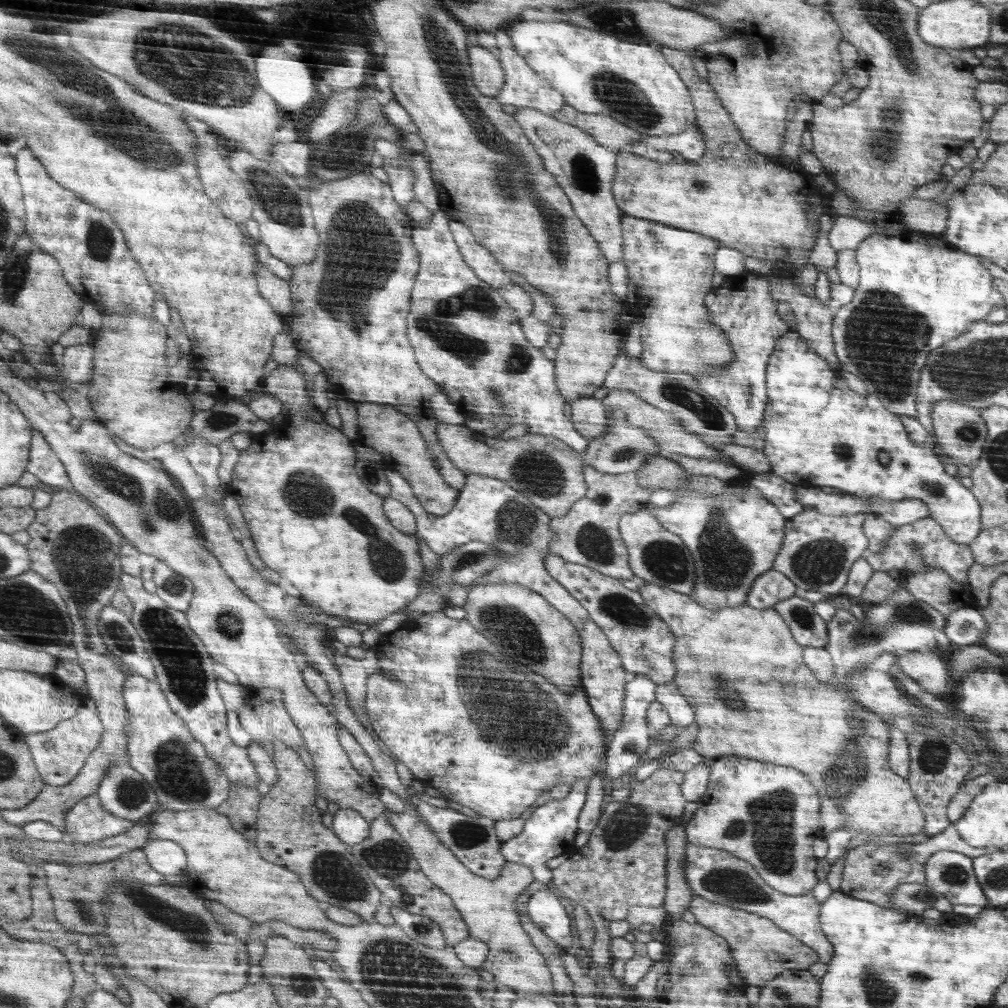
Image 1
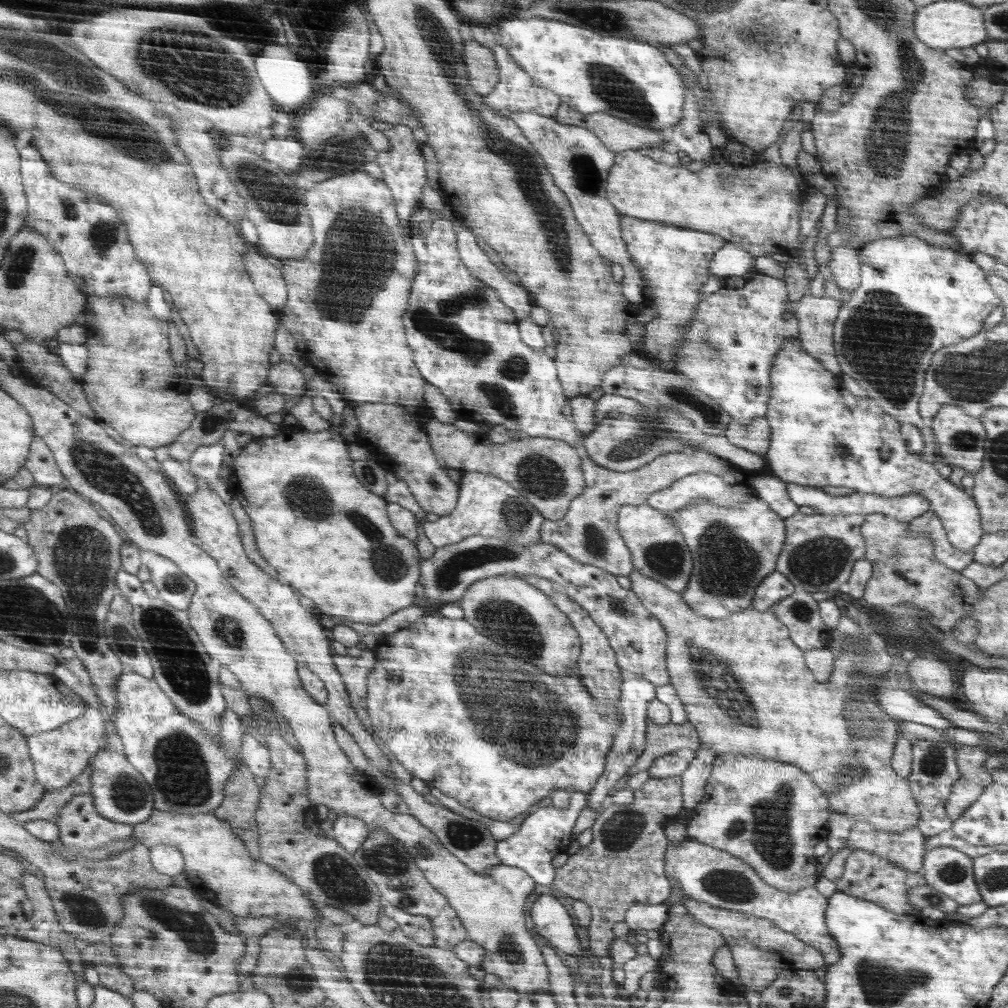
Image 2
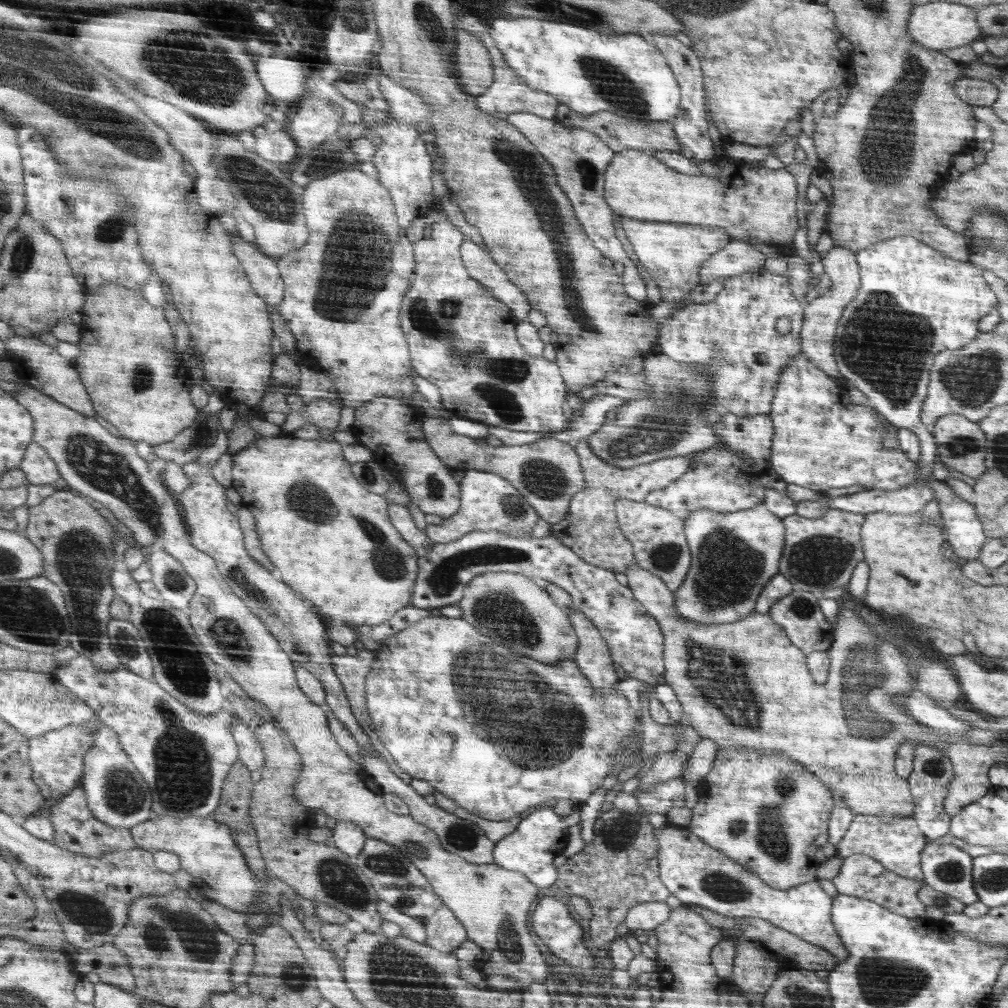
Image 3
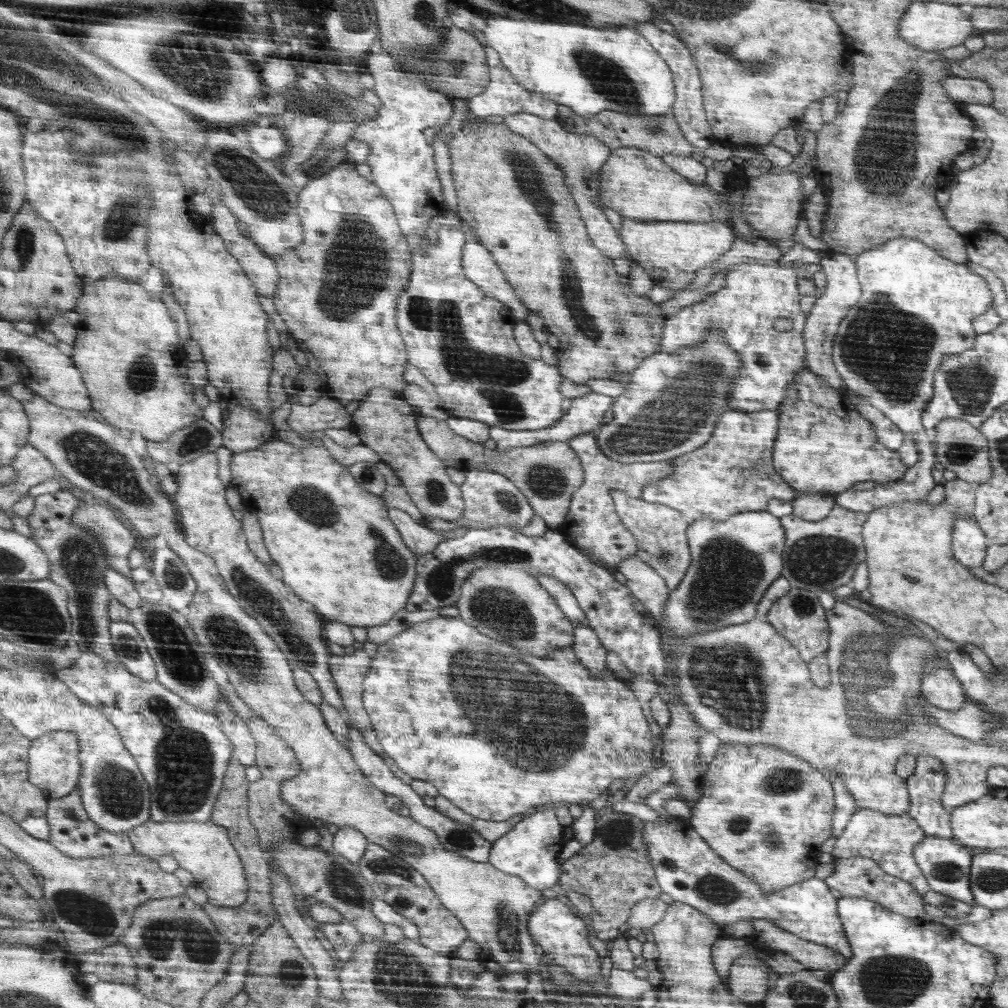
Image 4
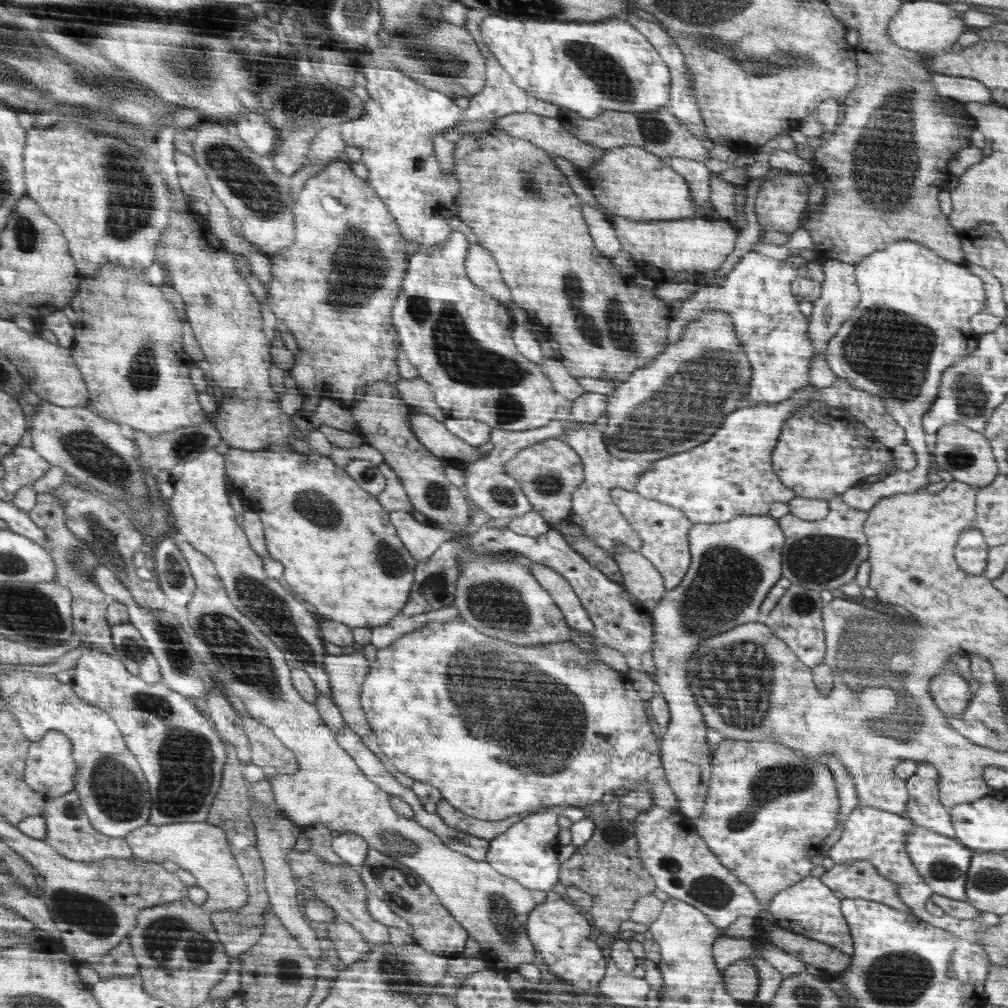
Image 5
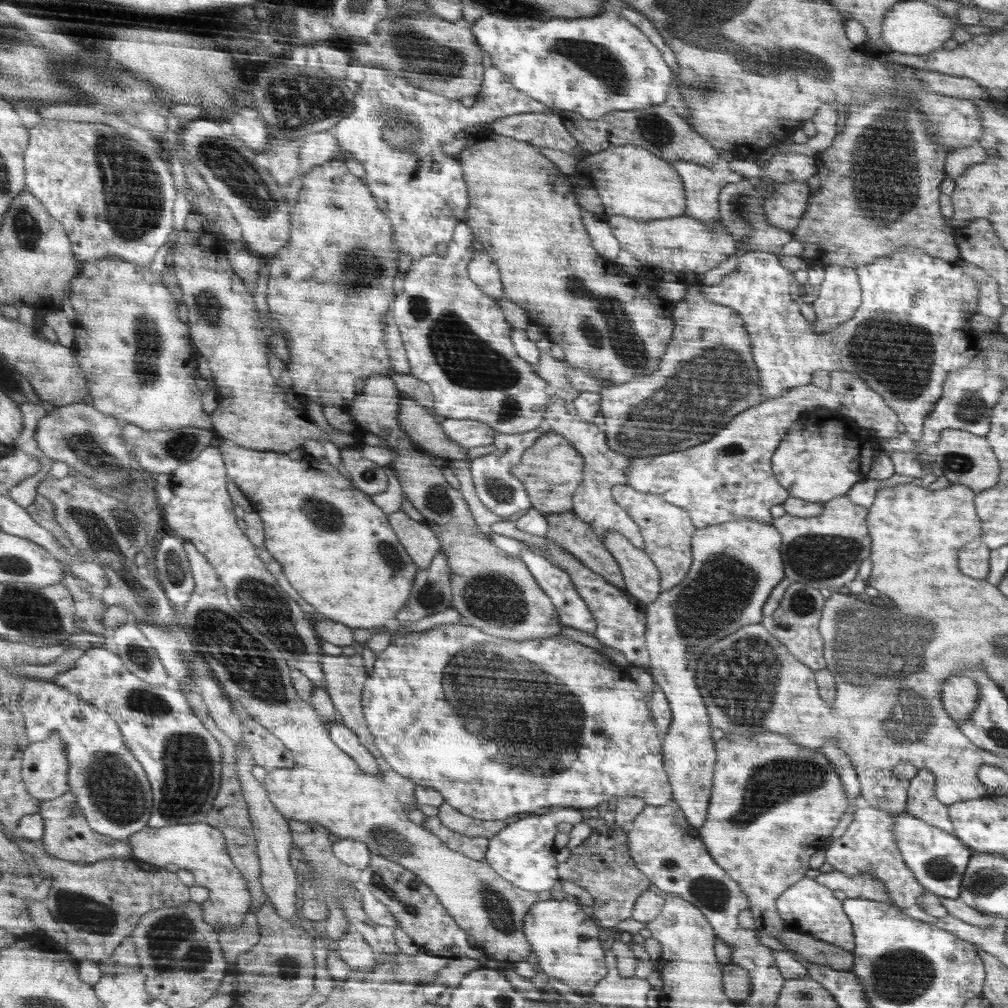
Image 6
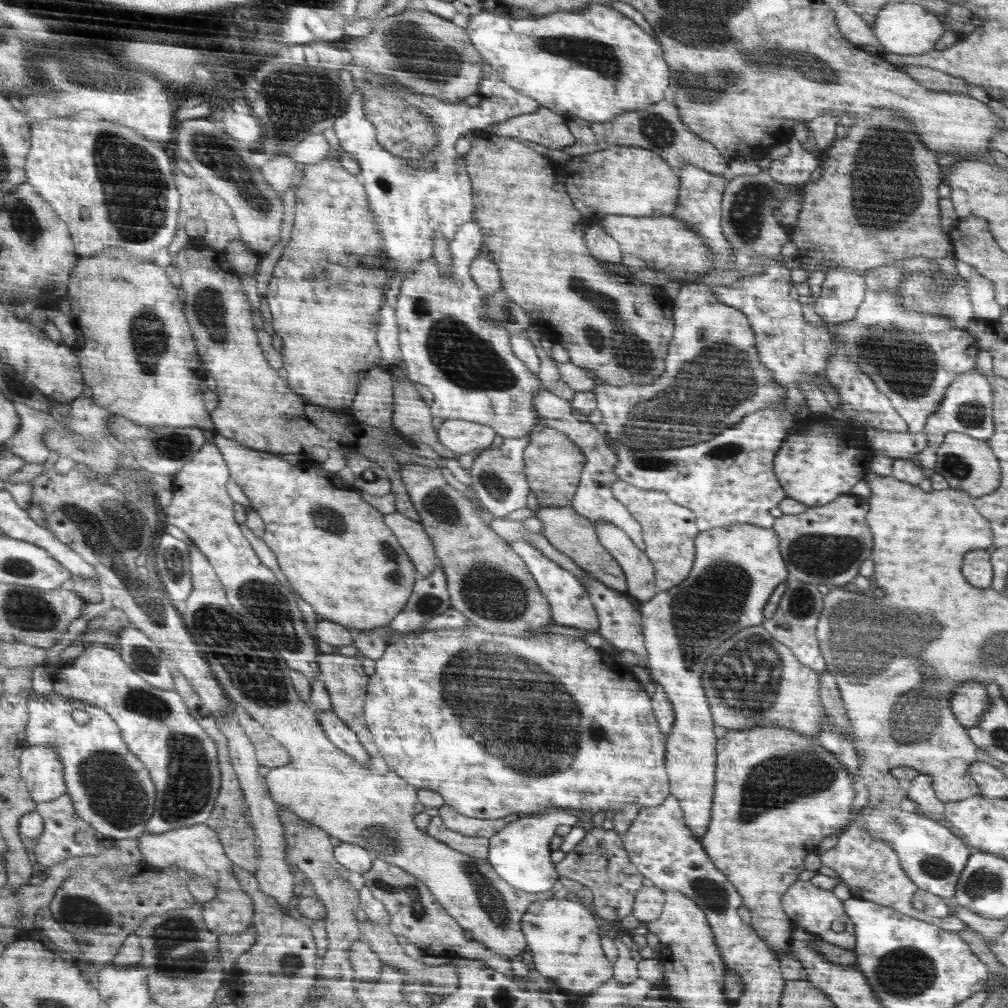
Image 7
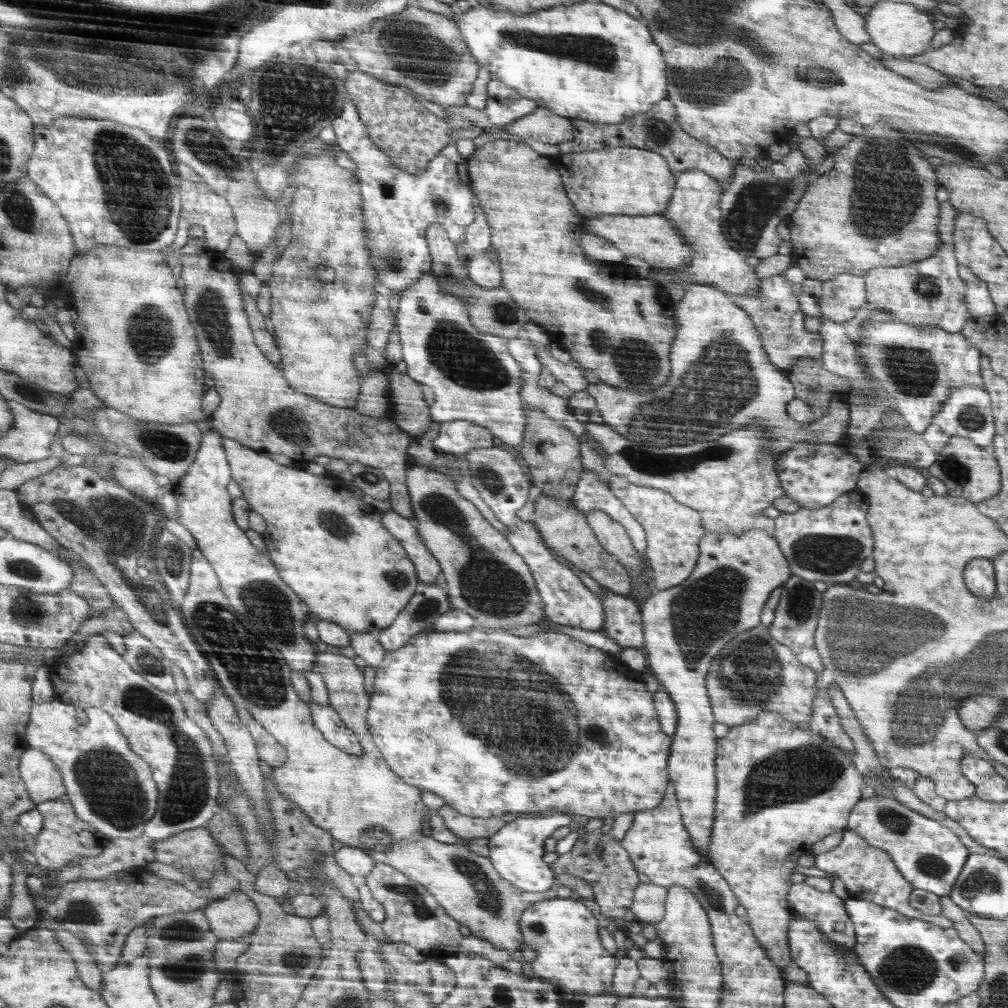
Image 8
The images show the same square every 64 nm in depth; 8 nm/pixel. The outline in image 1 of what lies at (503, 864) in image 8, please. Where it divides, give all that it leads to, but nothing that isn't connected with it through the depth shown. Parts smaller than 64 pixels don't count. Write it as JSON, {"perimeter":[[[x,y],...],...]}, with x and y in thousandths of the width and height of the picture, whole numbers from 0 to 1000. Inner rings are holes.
{"perimeter":[[[573,774],[567,777],[566,784],[560,793],[542,792],[537,795],[536,800],[522,813],[514,829],[509,829],[498,836],[498,849],[504,855],[513,855],[523,859],[529,865],[530,874],[540,876],[545,880],[548,876],[548,865],[544,863],[543,854],[549,853],[550,849],[563,849],[572,843],[571,833],[575,825],[572,823],[573,815],[580,796],[583,794],[583,782],[583,774],[582,776]]]}

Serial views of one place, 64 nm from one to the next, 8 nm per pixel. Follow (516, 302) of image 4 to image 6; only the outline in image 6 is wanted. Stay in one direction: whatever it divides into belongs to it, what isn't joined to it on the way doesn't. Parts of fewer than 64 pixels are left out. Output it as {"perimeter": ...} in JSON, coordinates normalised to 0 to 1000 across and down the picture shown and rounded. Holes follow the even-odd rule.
{"perimeter":[[[471,249],[471,254],[467,257],[464,264],[465,275],[488,296],[500,295],[500,282],[496,282],[494,274],[494,263],[484,258],[478,258],[477,250]]]}

